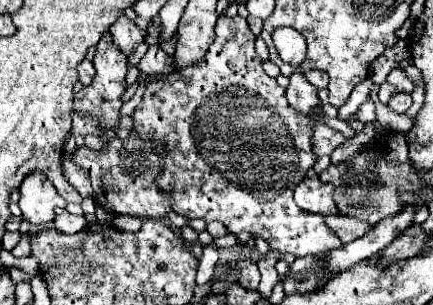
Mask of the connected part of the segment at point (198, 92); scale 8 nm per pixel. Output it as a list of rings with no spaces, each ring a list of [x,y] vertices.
[[[220,16],[218,22],[216,22],[216,40],[212,42],[212,46],[208,48],[206,56],[202,62],[198,62],[196,66],[190,66],[190,68],[184,68],[180,72],[172,72],[168,76],[164,76],[162,80],[154,80],[146,86],[146,92],[144,92],[144,98],[142,102],[138,104],[138,108],[134,110],[132,114],[132,120],[134,120],[134,128],[140,132],[140,134],[152,134],[154,140],[154,148],[156,152],[160,152],[164,156],[164,166],[162,166],[162,172],[160,176],[156,178],[156,184],[166,190],[166,192],[172,192],[172,210],[176,214],[182,214],[182,216],[188,216],[188,218],[202,218],[206,222],[212,222],[212,220],[218,220],[222,222],[228,232],[232,234],[238,234],[238,232],[250,232],[254,236],[260,236],[264,238],[272,250],[280,250],[280,252],[290,252],[294,256],[316,256],[320,252],[330,252],[330,250],[336,250],[342,246],[342,242],[338,240],[338,236],[324,224],[324,216],[314,216],[310,212],[302,212],[302,208],[298,208],[294,204],[294,188],[296,184],[302,182],[302,178],[306,176],[306,170],[314,166],[314,162],[318,160],[312,152],[310,152],[310,138],[312,138],[312,124],[306,116],[298,114],[294,108],[290,108],[288,100],[286,100],[286,94],[284,94],[284,88],[278,86],[276,78],[270,78],[264,70],[262,70],[262,60],[258,58],[256,50],[254,50],[254,34],[252,30],[248,28],[248,22],[246,18],[242,16],[234,16],[234,18],[228,18],[228,16]]]

